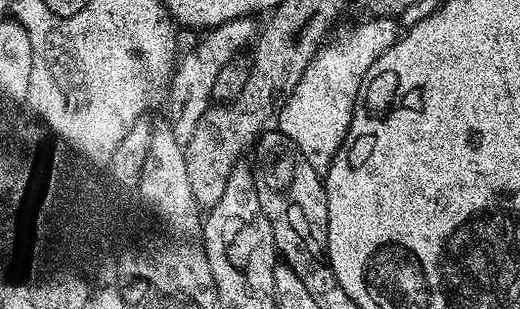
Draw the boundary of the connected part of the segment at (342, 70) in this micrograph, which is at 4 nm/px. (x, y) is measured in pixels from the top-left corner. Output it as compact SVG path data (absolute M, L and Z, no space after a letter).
M369 17L366 20L350 35L322 46L317 56L309 62L309 67L303 73L299 85L295 85L289 100L280 107L275 119L281 134L293 142L303 157L307 157L307 165L319 173L328 171L347 137L353 108L357 106L357 93L367 73L376 65L377 58L399 37L396 18Z

